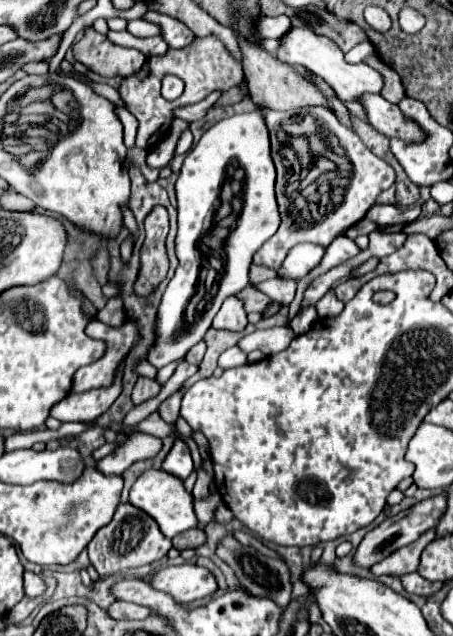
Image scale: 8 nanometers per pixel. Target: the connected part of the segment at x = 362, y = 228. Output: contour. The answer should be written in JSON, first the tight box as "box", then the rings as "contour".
{"box":[347,219,377,239],"contour":[[[363,219],[363,221],[359,221],[355,227],[351,227],[351,229],[347,231],[347,237],[355,239],[357,235],[369,235],[369,233],[375,231],[375,229],[377,229],[377,223],[373,223],[373,221],[369,221],[369,219]]]}

